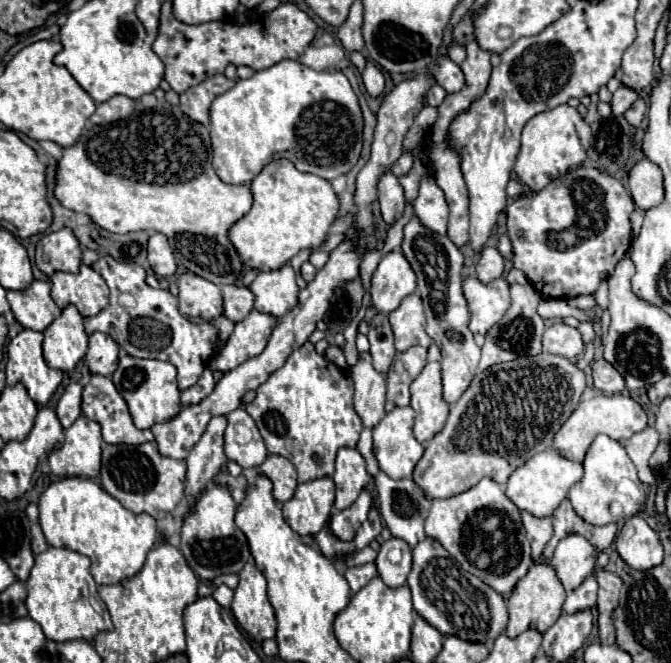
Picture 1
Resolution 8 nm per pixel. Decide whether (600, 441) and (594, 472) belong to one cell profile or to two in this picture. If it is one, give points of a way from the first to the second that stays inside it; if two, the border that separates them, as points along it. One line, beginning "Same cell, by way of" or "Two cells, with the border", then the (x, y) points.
Same cell, by way of (598, 457)

